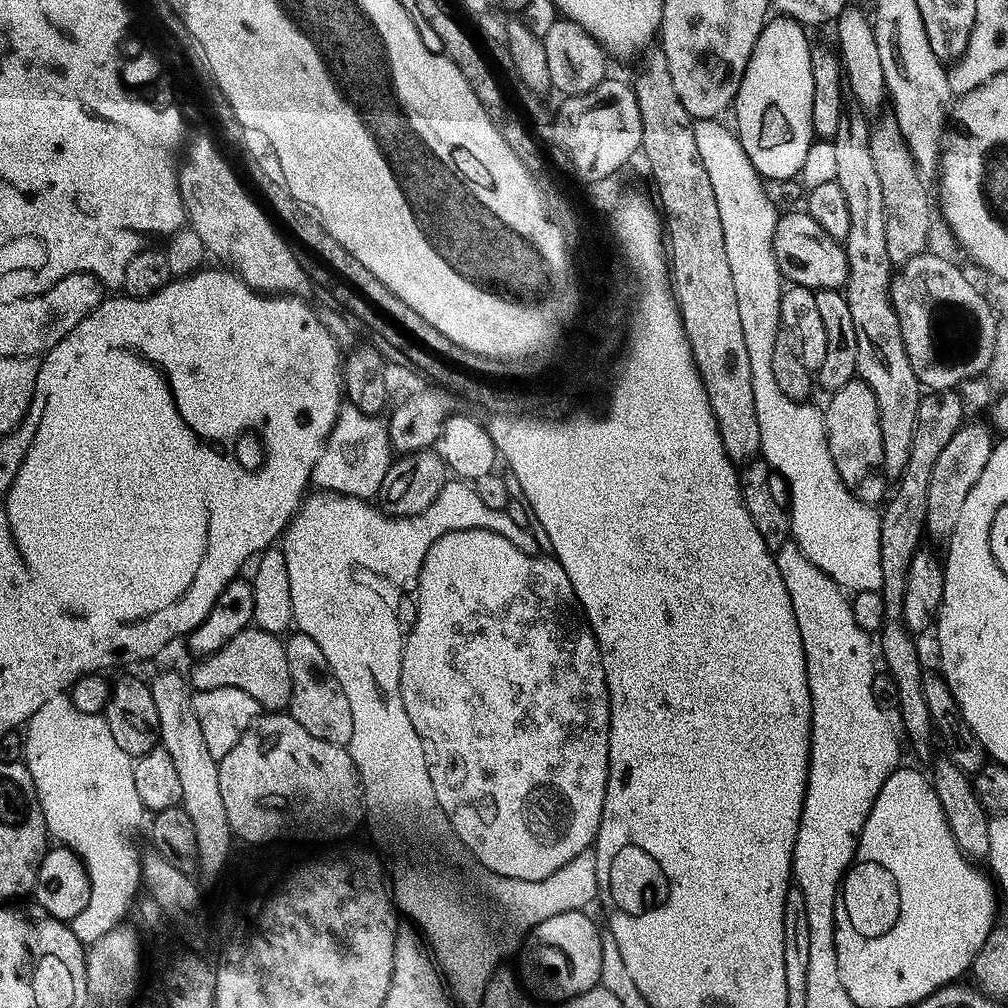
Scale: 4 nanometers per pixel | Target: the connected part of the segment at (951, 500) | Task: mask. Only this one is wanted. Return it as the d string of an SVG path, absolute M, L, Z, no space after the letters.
M965 422L960 429L946 442L942 454L938 454L938 462L934 462L934 471L930 474L930 495L926 502L927 535L951 536L954 526L958 523L958 513L966 503L966 494L974 490L974 482L982 478L982 470L986 470L986 462L990 462L990 454L994 447L994 432L987 423L971 424Z

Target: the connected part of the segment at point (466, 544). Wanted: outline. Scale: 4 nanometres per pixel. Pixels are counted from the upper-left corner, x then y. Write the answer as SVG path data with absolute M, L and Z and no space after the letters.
M477 528L442 534L442 538L430 546L422 562L418 583L416 621L412 624L412 633L409 631L404 638L400 689L406 714L410 714L410 722L426 754L434 794L457 838L482 866L499 876L526 882L550 878L550 874L562 870L566 862L593 847L608 789L608 687L600 657L600 643L588 625L584 607L574 594L574 586L570 586L570 578L566 578L566 570L562 570L551 555L531 556L518 550L510 538Z

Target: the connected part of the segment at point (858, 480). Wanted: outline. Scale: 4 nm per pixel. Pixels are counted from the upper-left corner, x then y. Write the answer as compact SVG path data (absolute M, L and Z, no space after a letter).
M857 378L831 393L829 400L832 401L826 404L824 425L828 431L828 445L834 466L853 496L864 504L879 505L885 499L886 477L882 471L882 426L874 390L870 390L864 380Z

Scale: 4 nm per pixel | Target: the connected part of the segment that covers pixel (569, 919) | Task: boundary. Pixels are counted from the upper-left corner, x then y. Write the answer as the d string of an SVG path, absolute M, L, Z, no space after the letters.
M587 911L554 914L554 918L546 918L546 922L538 925L533 932L528 933L522 944L524 952L524 976L528 979L527 987L537 992L537 997L545 996L548 1000L568 1000L571 996L580 996L583 992L591 993L600 984L602 974L602 952L604 940L600 936L600 928L588 917Z

